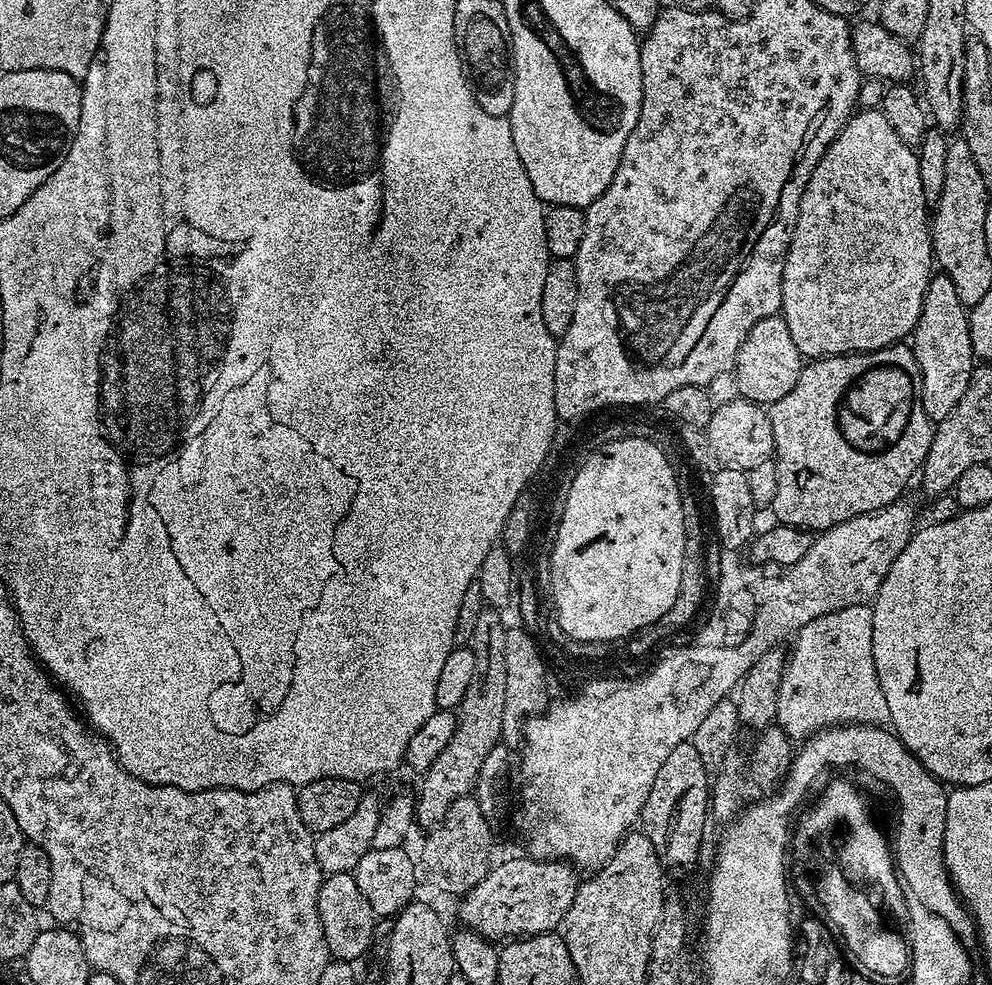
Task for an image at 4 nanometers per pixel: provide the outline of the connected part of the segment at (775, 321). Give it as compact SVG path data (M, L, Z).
M783 315L762 318L762 322L754 322L750 334L746 334L746 342L742 342L738 350L734 369L736 388L740 391L737 393L761 406L771 406L778 402L778 398L794 390L801 367L800 351L798 346L794 346L794 338L790 338L790 326L786 326Z

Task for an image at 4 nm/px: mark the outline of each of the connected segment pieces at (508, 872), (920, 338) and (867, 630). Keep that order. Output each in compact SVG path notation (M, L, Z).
M527 854L493 863L488 876L459 901L459 923L493 942L507 942L526 936L556 932L563 925L574 902L578 877L560 862L534 860Z
M933 275L926 290L922 314L910 337L910 347L918 358L922 374L922 406L933 422L944 420L946 414L958 406L962 394L966 394L966 386L970 386L974 357L968 314L969 309L964 307L962 298L958 298L958 290L954 290L954 282L948 275Z
M867 604L846 606L822 618L814 618L794 637L792 652L787 653L784 674L778 690L778 706L775 723L784 729L789 741L803 742L823 728L838 724L879 724L889 723L886 697L874 670L874 650L872 649L872 610Z

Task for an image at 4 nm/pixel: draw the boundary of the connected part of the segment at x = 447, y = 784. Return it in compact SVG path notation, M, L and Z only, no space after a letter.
M485 607L478 614L478 623L474 625L474 634L470 647L476 663L476 677L470 682L470 690L466 690L466 698L462 698L454 738L450 738L450 746L434 758L434 766L423 773L420 784L420 796L416 800L416 823L424 830L431 830L446 818L450 806L458 802L458 798L469 795L476 787L476 779L486 754L501 743L502 712L506 706L506 662L505 645L507 627L499 611L494 607Z

